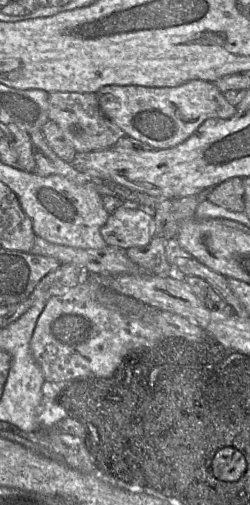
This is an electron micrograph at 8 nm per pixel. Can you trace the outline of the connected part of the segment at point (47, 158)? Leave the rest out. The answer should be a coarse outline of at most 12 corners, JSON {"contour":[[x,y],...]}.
{"contour":[[41,131],[29,135],[40,176],[59,175],[76,184],[94,180],[59,158]]}

